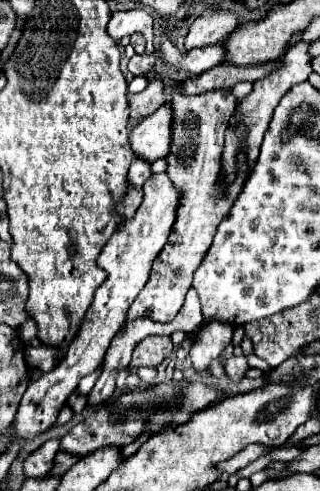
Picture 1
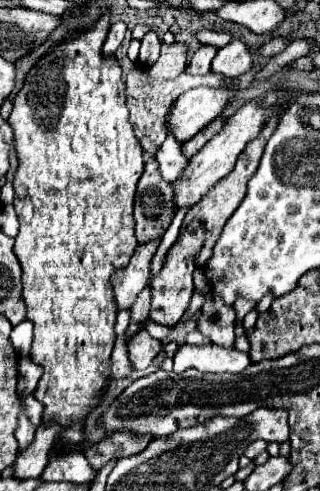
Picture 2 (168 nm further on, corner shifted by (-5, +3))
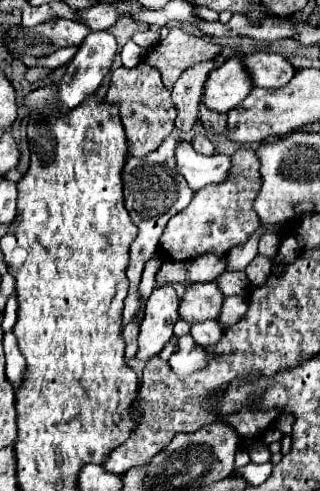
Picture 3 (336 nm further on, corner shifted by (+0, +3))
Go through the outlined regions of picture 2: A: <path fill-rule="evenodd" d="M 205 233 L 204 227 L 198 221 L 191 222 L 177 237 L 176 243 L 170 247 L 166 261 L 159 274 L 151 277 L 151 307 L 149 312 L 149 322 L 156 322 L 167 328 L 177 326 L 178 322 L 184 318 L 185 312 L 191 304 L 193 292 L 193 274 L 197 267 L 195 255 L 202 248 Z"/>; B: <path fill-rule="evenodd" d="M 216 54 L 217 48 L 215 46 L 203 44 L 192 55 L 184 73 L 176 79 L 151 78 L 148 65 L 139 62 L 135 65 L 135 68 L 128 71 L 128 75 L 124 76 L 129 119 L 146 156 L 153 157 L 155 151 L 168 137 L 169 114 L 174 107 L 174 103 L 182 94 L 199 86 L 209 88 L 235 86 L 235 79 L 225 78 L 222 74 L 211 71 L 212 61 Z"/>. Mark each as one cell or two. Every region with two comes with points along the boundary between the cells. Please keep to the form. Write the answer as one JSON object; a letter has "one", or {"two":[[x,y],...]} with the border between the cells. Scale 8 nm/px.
{"A":"one","B":{"two":[[185,71],[191,74],[204,74],[210,71]]}}

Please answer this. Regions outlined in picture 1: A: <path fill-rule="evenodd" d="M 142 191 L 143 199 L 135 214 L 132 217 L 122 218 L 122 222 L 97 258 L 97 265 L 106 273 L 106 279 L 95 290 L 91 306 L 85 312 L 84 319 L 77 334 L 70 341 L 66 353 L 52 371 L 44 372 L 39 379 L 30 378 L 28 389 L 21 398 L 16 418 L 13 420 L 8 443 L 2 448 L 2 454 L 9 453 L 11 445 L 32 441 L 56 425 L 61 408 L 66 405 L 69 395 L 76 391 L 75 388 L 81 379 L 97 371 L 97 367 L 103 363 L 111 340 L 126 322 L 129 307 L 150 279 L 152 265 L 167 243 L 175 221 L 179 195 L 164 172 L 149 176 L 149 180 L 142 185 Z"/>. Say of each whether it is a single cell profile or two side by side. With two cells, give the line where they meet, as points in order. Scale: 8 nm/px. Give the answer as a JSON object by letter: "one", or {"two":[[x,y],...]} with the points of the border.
{"A":"one"}

